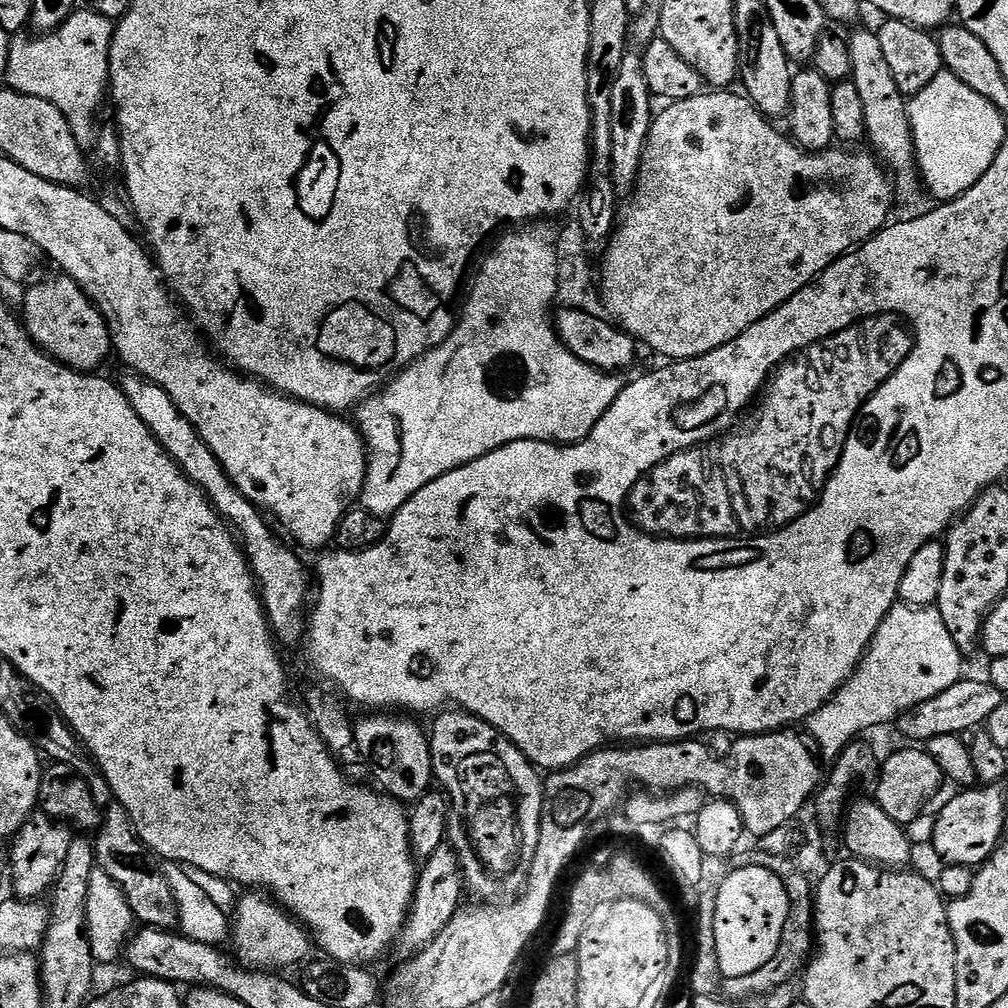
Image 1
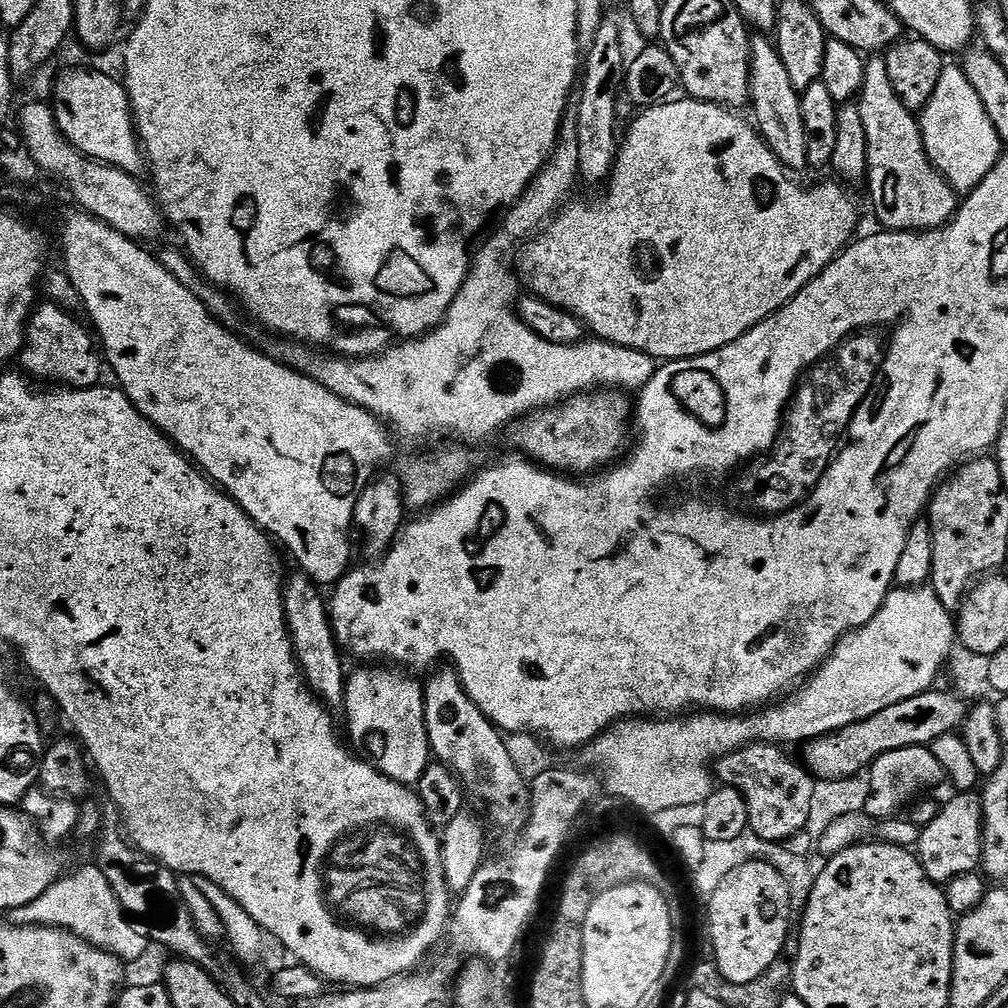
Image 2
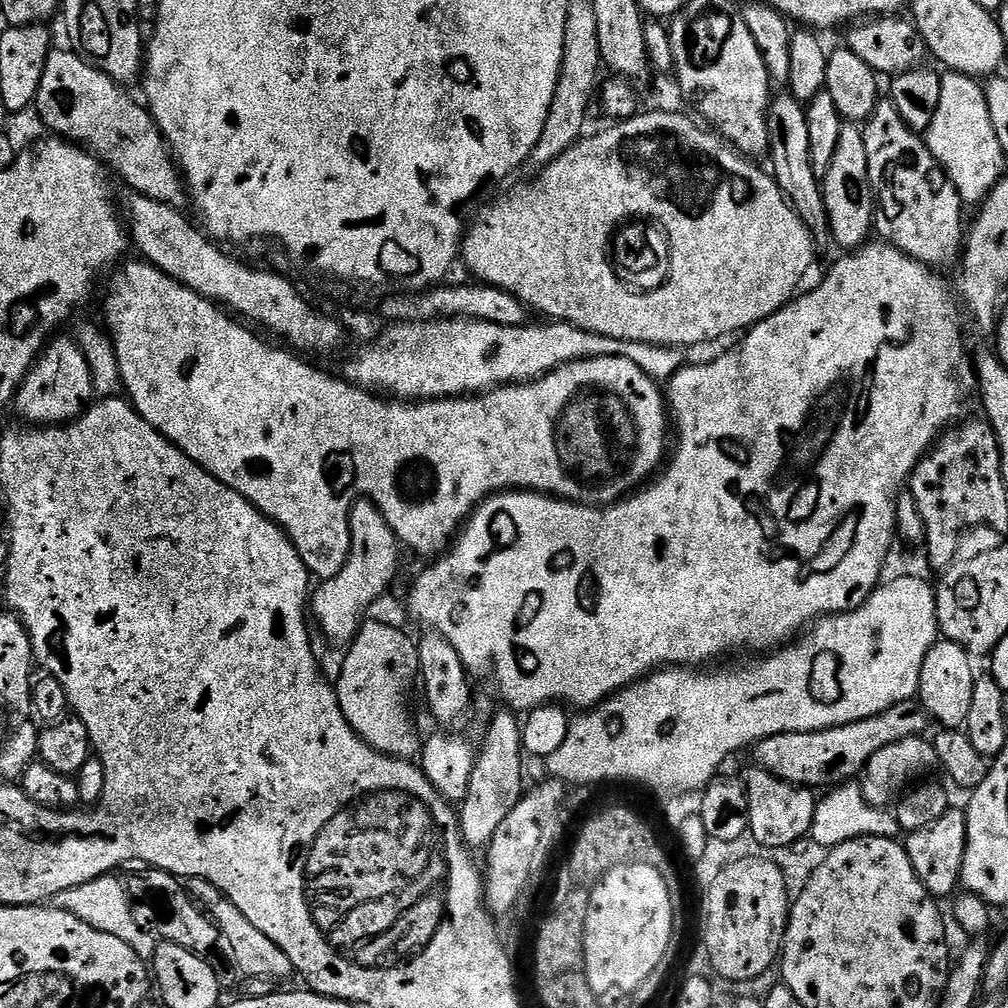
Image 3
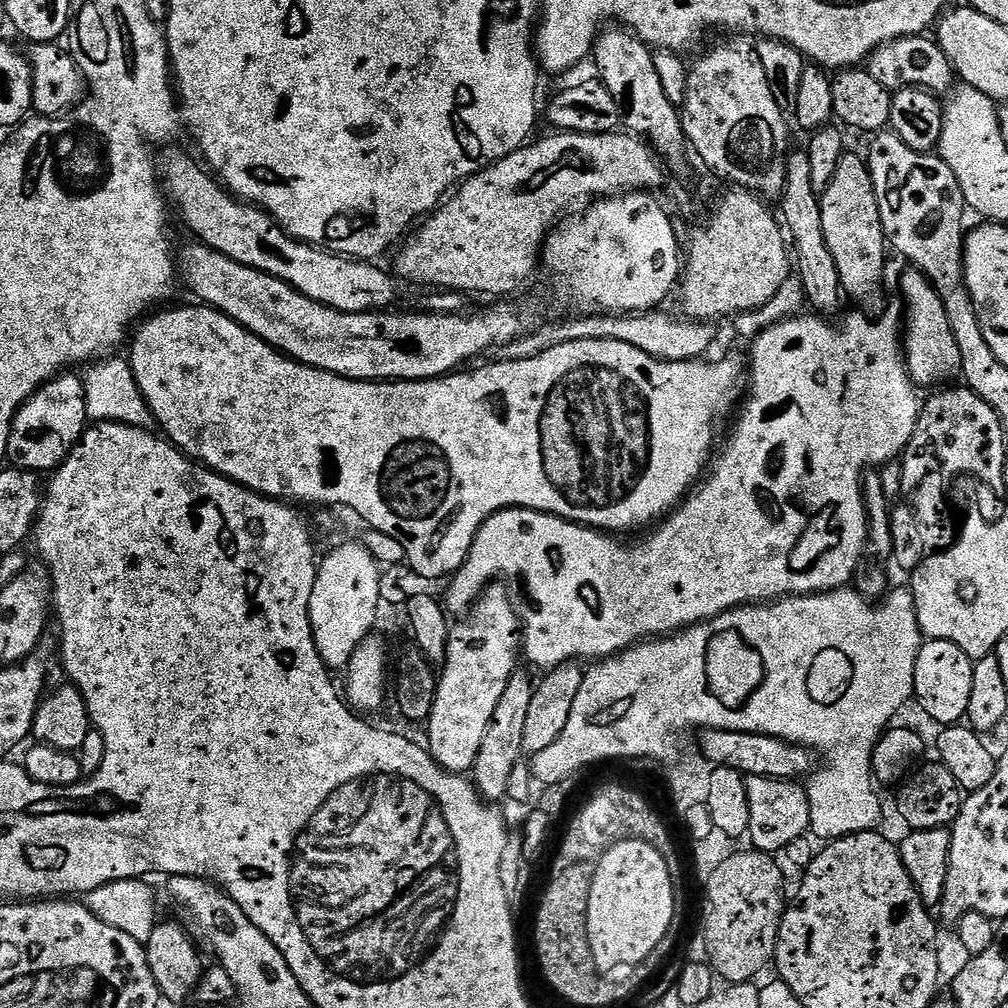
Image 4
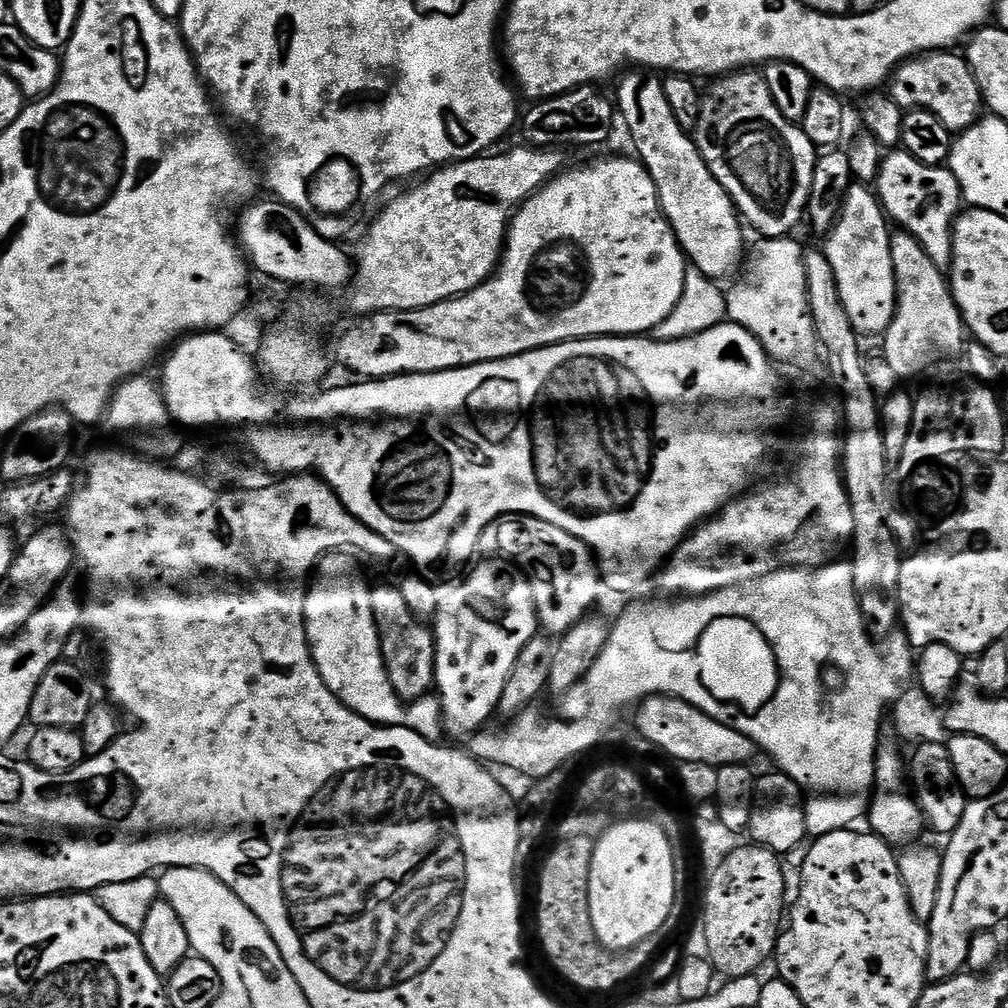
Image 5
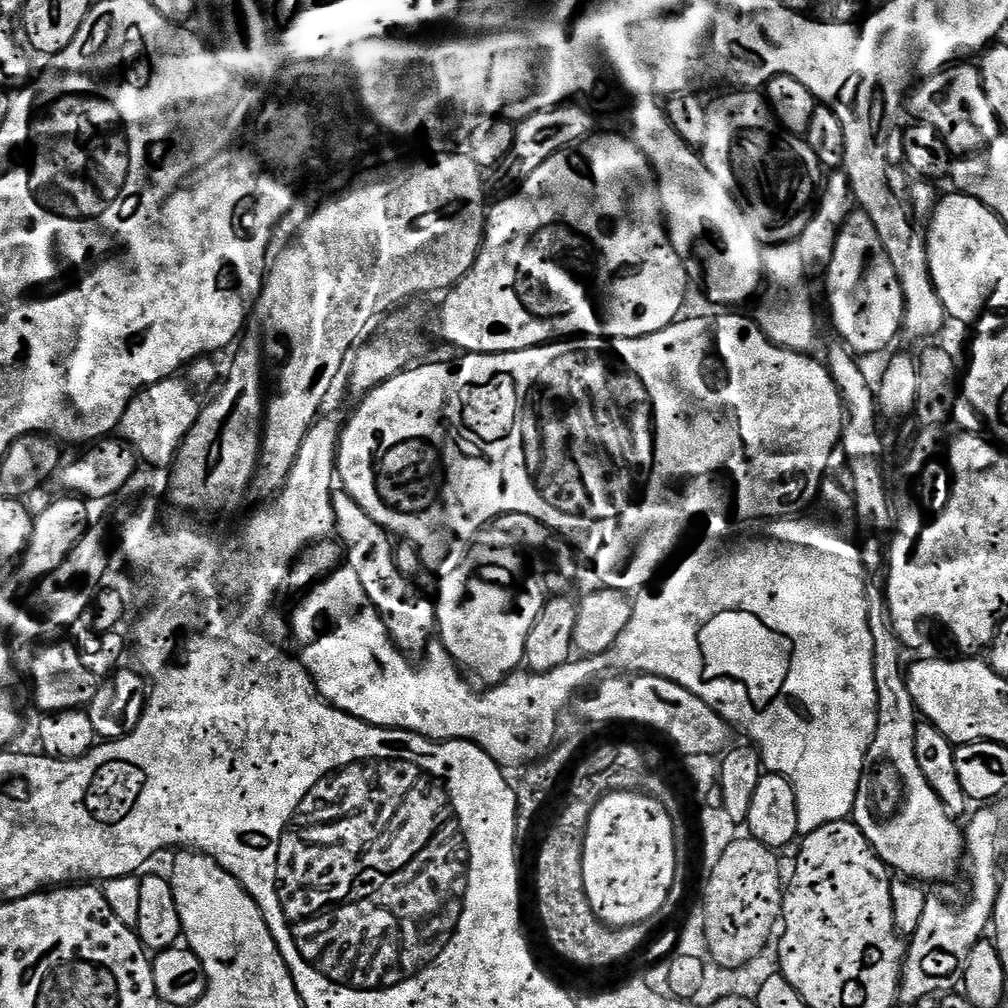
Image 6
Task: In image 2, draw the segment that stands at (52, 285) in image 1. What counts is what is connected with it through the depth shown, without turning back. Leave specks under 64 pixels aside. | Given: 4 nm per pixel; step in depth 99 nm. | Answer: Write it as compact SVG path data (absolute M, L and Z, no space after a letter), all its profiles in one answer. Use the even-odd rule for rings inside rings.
M40 302L33 307L28 318L24 346L18 357L19 363L24 363L23 371L33 381L49 380L49 385L74 389L94 388L101 383L100 375L106 372L106 364L97 337L83 319L80 321L76 318L73 313L51 302Z

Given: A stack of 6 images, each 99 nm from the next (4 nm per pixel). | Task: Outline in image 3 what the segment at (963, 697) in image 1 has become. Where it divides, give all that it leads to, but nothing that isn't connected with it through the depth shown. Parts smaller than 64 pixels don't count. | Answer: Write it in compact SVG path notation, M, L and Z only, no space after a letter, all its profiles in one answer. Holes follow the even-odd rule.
M919 699L898 702L877 716L862 718L842 726L834 726L817 732L787 732L757 739L755 767L765 768L780 780L796 784L800 788L813 790L831 789L855 781L864 768L882 750L902 738L924 736L927 733L930 717ZM853 779L853 780L852 780ZM832 784L832 785L831 785Z

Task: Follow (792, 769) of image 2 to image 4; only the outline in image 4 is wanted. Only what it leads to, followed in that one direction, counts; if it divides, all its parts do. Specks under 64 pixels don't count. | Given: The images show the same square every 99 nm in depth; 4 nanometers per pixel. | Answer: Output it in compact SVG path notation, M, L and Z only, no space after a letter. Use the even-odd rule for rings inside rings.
M750 776L746 779L746 798L750 798L750 826L748 836L757 852L783 853L799 836L811 829L808 789L795 780L775 780Z

